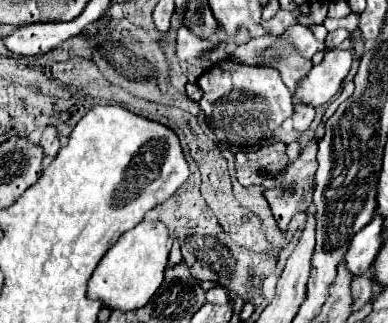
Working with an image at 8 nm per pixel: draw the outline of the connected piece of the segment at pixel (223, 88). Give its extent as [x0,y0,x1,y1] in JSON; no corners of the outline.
[198,60,292,148]

